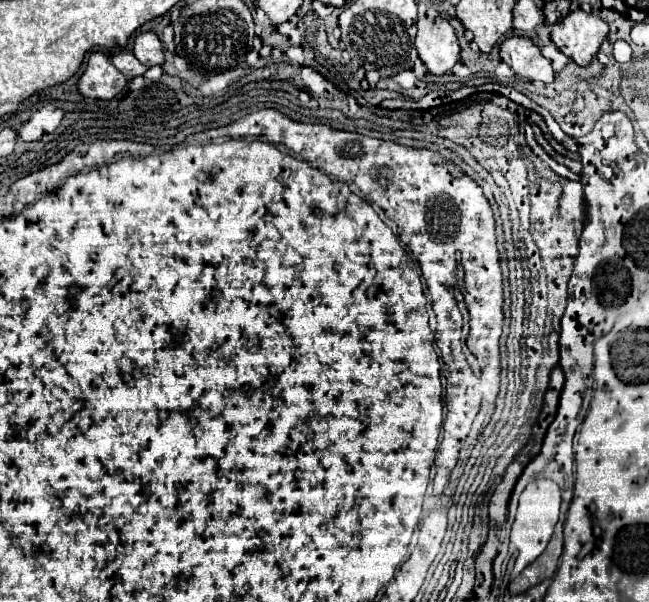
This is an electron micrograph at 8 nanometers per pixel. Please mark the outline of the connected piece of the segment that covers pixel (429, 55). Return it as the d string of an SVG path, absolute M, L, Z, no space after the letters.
M419 18L415 46L419 58L431 74L447 74L459 60L459 42L455 30L445 18Z

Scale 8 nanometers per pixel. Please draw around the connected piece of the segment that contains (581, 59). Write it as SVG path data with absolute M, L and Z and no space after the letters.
M573 10L551 26L551 40L567 58L579 66L587 66L595 58L601 42L607 38L607 32L609 26L599 16Z

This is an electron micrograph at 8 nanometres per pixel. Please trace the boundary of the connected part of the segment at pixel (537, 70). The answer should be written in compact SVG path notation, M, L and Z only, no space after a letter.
M511 36L501 44L501 60L507 62L515 74L531 80L549 84L555 80L555 72L551 62L541 54L539 46L535 46L525 36Z

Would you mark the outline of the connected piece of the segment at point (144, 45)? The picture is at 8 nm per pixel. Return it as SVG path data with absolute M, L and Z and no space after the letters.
M143 32L135 38L135 46L133 46L133 54L137 56L137 60L145 66L155 66L155 64L163 64L163 44L157 38L157 34L153 32Z

